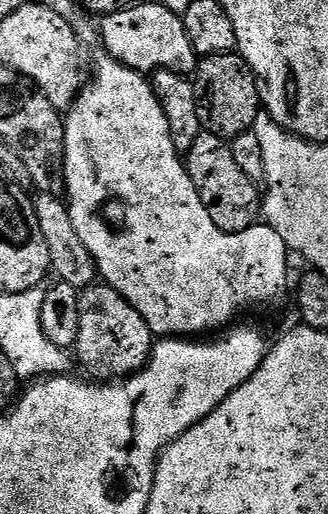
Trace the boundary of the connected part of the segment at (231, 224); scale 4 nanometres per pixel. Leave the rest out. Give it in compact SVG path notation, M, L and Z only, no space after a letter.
M203 130L184 153L184 163L186 172L192 178L192 186L196 186L196 194L200 194L200 202L204 202L204 210L208 210L208 218L212 218L220 230L243 232L259 223L263 193L259 185L240 170L239 163L233 158L231 141Z

